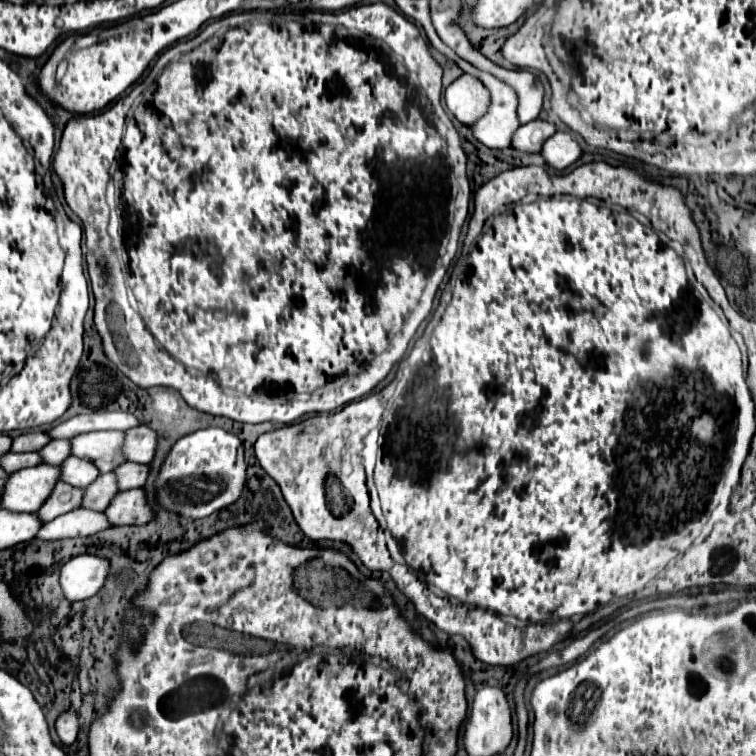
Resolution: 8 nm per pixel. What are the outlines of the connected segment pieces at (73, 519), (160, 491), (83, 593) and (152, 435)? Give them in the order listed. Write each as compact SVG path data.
M74 509L50 523L44 523L44 527L38 531L38 539L54 541L54 539L68 539L68 537L90 537L94 533L100 533L104 529L110 529L112 523L104 513L92 511L92 509Z
M200 429L176 441L154 483L158 503L190 519L202 519L232 505L246 483L244 449L236 435L224 429Z
M98 555L72 557L60 569L60 585L68 601L82 601L94 597L110 575L110 561Z
M140 425L126 431L126 445L122 451L126 453L128 461L152 463L156 455L156 447L158 447L156 431L152 431L148 425Z

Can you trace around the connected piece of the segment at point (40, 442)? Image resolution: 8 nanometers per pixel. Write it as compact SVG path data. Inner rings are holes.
M30 431L24 433L20 437L14 439L12 451L16 453L24 453L24 451L40 451L44 445L48 445L52 441L52 437L46 431Z

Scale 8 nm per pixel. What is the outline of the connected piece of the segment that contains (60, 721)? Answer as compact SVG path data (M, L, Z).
M68 709L64 713L60 713L60 717L56 719L56 733L62 739L64 745L72 745L78 737L80 725L78 725L78 715L74 709Z

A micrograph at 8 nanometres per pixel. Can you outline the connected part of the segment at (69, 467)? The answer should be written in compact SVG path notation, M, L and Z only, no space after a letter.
M68 457L62 463L62 481L74 485L74 487L82 487L86 489L96 477L100 475L100 471L96 469L96 465L92 465L90 461L78 459L78 457Z

